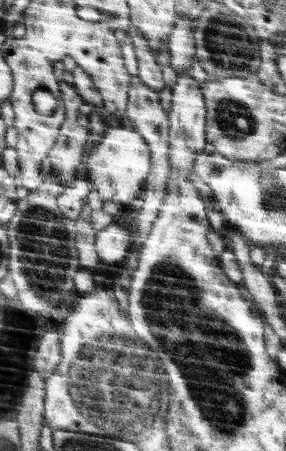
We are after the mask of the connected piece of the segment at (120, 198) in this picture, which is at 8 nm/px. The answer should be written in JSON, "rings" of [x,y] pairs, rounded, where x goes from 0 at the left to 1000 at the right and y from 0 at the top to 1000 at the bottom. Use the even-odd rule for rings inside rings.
{"rings":[[[385,282],[364,308],[315,330],[297,368],[297,388],[325,419],[371,446],[427,450],[441,459],[462,446],[503,435],[503,415],[528,390],[535,335],[517,310],[469,282]]]}

